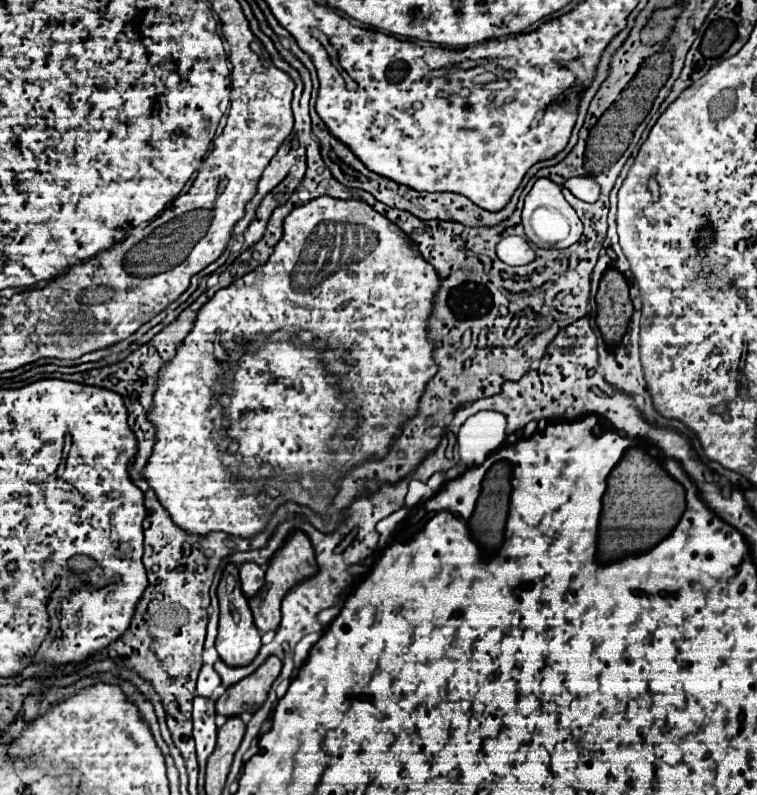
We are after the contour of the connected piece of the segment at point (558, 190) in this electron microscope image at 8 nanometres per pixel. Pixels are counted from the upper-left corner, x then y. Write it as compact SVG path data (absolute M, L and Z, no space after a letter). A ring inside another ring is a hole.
M540 177L536 179L534 187L530 189L530 193L526 195L524 199L524 209L522 209L522 227L526 231L526 237L528 241L536 243L538 247L542 249L564 249L564 247L570 247L572 243L576 243L582 235L582 221L578 219L576 211L566 203L564 195L562 195L562 187L560 185L554 185L554 181L546 179L546 177ZM536 207L548 207L548 209L556 209L566 221L568 221L568 235L564 239L564 245L548 245L544 241L540 241L534 231L532 231L532 213L536 211Z

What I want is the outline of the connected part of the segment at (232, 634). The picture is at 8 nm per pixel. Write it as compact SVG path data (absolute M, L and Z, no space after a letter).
M226 563L222 571L222 579L218 585L218 601L220 601L220 625L216 637L216 651L226 665L248 665L256 657L262 643L260 643L260 633L252 621L248 599L240 589L238 567L234 563Z

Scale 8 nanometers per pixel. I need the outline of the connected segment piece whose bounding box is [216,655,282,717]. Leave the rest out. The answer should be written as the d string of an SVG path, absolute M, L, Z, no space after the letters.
M270 655L252 675L230 685L224 695L220 695L216 701L216 713L232 717L244 711L256 711L264 703L270 685L280 675L280 669L282 661L276 655Z

